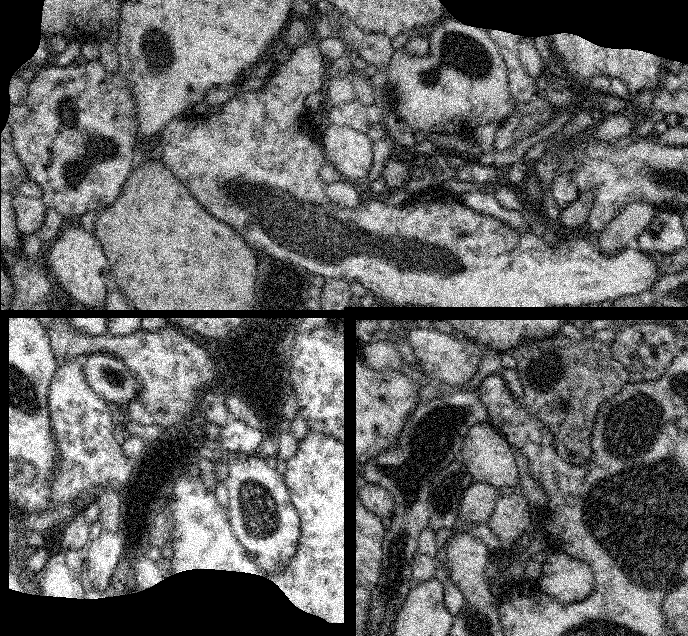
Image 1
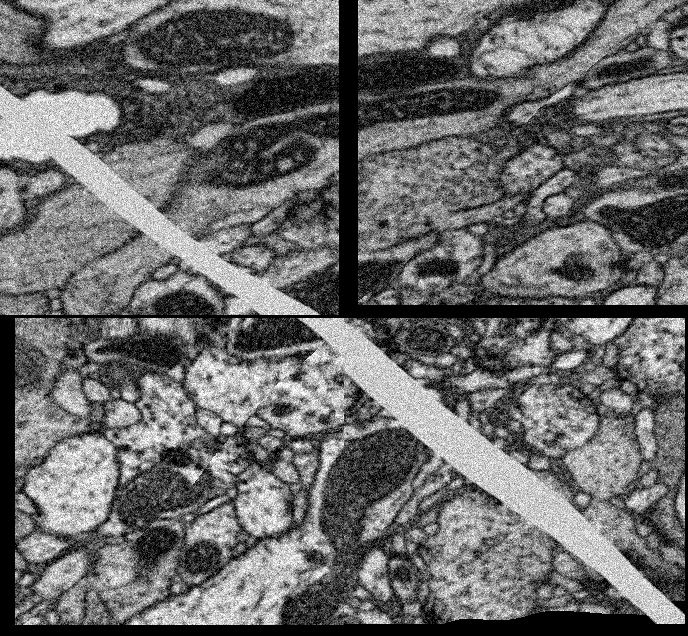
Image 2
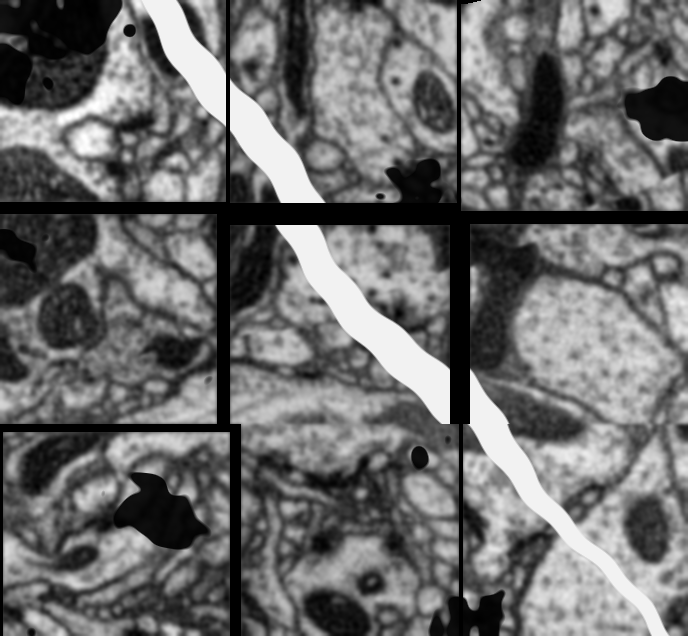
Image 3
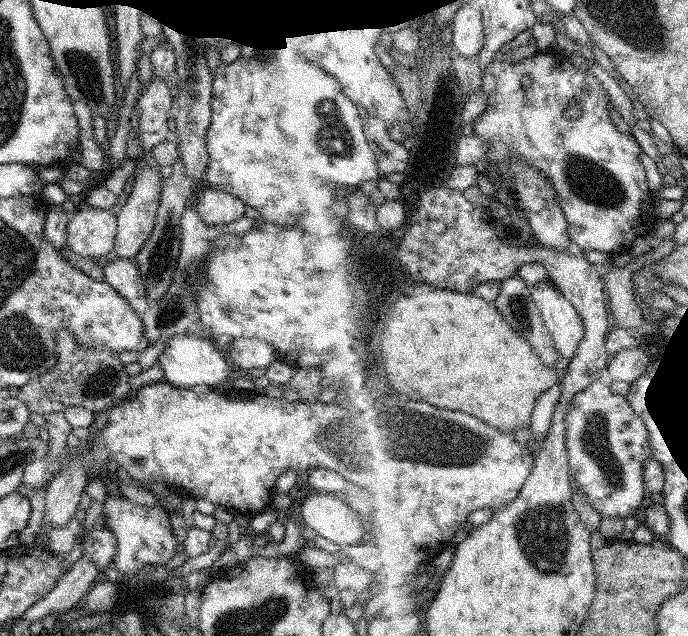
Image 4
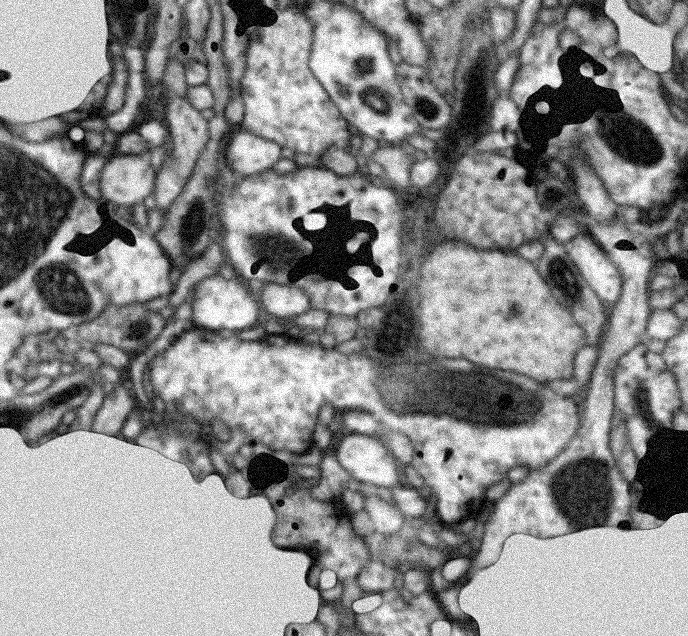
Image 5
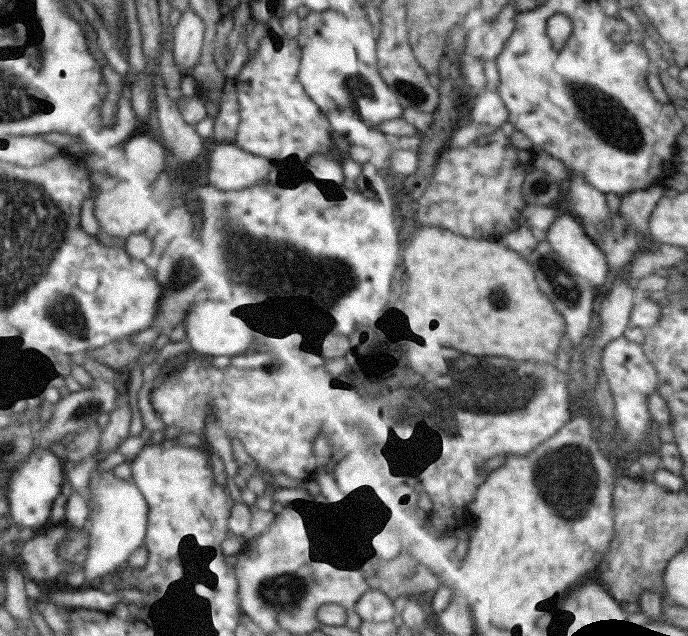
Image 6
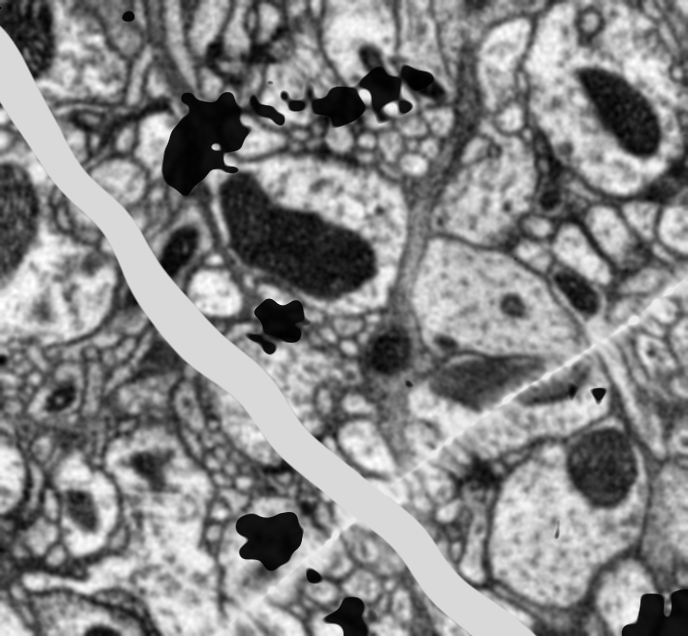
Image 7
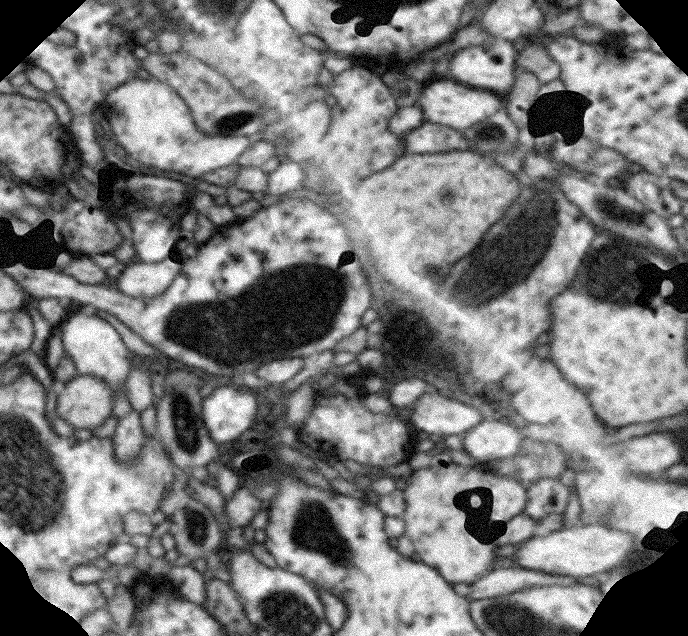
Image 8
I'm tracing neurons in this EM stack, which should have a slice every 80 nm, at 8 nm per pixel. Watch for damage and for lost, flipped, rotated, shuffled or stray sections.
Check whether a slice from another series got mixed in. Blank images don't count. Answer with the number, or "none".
2

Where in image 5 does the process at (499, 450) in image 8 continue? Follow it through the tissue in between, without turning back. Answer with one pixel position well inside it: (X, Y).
(389, 520)

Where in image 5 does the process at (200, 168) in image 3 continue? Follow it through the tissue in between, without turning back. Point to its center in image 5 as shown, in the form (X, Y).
(190, 132)

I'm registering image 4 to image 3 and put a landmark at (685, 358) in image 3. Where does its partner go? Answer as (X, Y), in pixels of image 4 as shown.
(565, 367)

